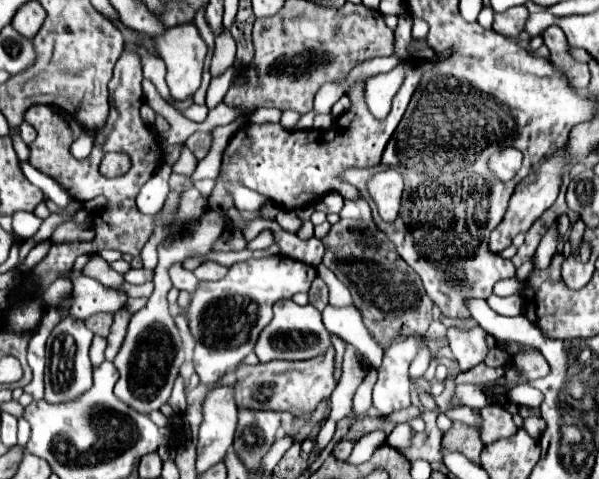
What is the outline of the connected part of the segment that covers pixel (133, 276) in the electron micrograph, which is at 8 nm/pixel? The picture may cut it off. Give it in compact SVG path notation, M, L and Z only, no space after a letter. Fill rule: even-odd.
M139 268L139 270L129 270L125 274L125 280L129 284L143 284L143 282L149 282L153 278L153 270L149 268Z

